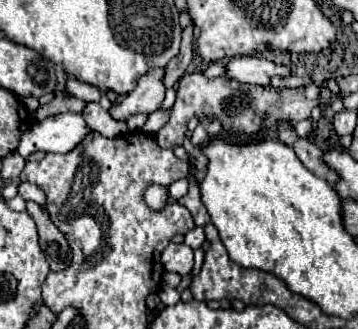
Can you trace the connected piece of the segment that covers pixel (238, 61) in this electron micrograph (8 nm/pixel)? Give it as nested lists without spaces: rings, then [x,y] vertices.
[[[256,56],[230,58],[226,66],[228,66],[228,78],[236,78],[238,82],[246,82],[246,84],[262,84],[262,86],[268,86],[274,76],[288,78],[292,74],[288,66]]]

